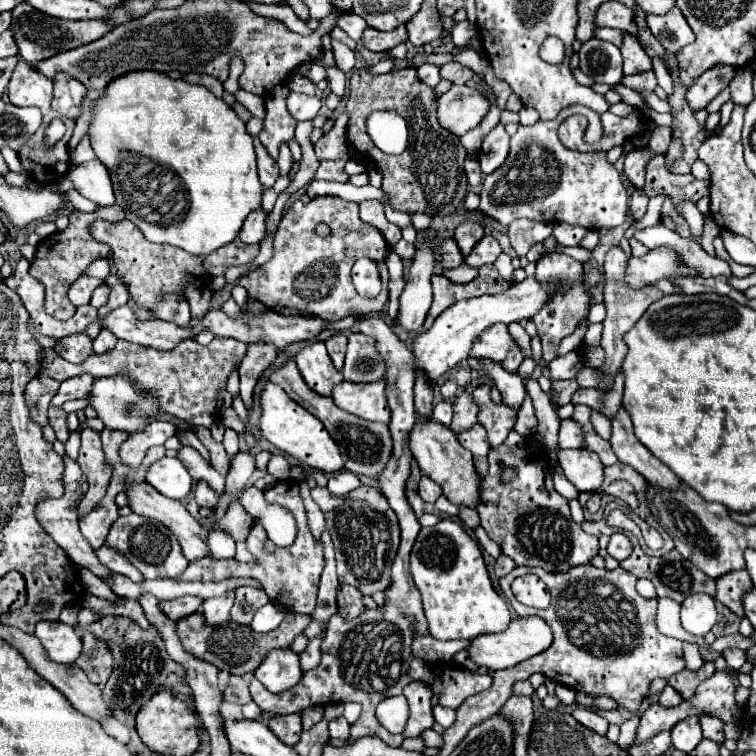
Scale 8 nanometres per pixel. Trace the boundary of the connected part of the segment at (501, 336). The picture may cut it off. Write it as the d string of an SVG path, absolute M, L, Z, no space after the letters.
M492 325L490 329L486 329L486 333L482 333L482 337L478 337L470 357L476 357L476 359L490 357L494 361L504 361L508 351L512 351L512 349L522 351L522 347L512 339L508 327L506 325Z

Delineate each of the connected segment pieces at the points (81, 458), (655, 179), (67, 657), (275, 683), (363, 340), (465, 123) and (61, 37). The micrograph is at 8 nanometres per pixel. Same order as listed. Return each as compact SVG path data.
M90 427L82 429L82 445L80 445L80 453L78 453L78 463L82 467L82 473L88 479L88 491L78 505L78 515L82 517L82 515L90 513L90 509L94 509L94 505L98 505L102 501L102 497L106 495L108 481L110 481L110 467L104 463L100 437Z
M654 155L646 165L644 191L648 197L654 197L658 193L666 193L676 205L680 199L698 201L700 197L708 195L708 181L698 181L690 173L688 175L670 173L664 167L664 157Z
M38 621L34 635L44 645L48 657L56 663L72 665L82 651L78 631L62 621Z
M272 649L266 659L254 671L256 679L272 693L282 693L298 683L302 677L302 669L298 663L298 655L286 649Z
M362 333L348 337L348 351L344 363L344 379L352 383L372 383L384 377L384 361L374 347L374 339Z
M452 85L450 91L446 91L440 99L438 99L438 121L444 129L450 129L450 133L454 135L464 135L466 131L478 127L482 123L482 119L488 115L490 111L490 101L486 95L482 95L476 87L468 87L468 85Z
M20 3L14 7L12 25L10 25L14 41L18 45L18 55L28 63L40 63L40 61L56 55L58 51L68 51L68 49L80 47L84 43L96 41L98 37L102 37L110 29L112 29L112 23L108 23L108 21L90 21L90 19L70 21L70 19L48 17L28 3Z

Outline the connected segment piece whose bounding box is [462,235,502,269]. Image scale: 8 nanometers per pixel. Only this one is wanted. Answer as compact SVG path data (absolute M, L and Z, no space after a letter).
M484 235L484 237L474 245L474 249L470 251L470 255L464 257L462 263L468 265L468 267L478 269L478 267L482 267L482 265L486 265L486 263L494 263L500 253L502 253L502 247L500 247L498 239L494 239L492 235Z

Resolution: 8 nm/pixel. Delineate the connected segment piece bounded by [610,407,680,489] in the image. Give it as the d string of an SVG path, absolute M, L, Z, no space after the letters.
M620 407L614 417L610 417L610 423L612 423L610 443L622 463L632 465L652 485L658 485L662 489L678 487L680 479L638 441L632 429L632 419L624 407Z

